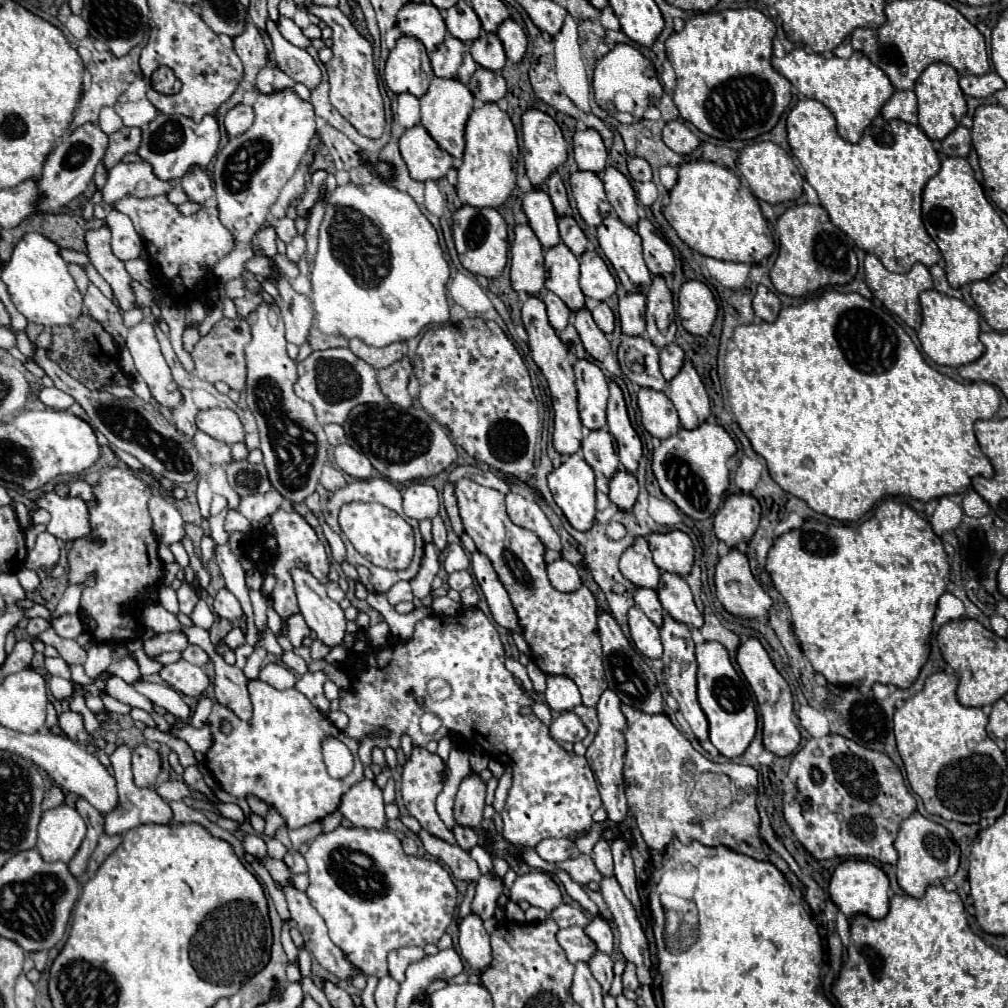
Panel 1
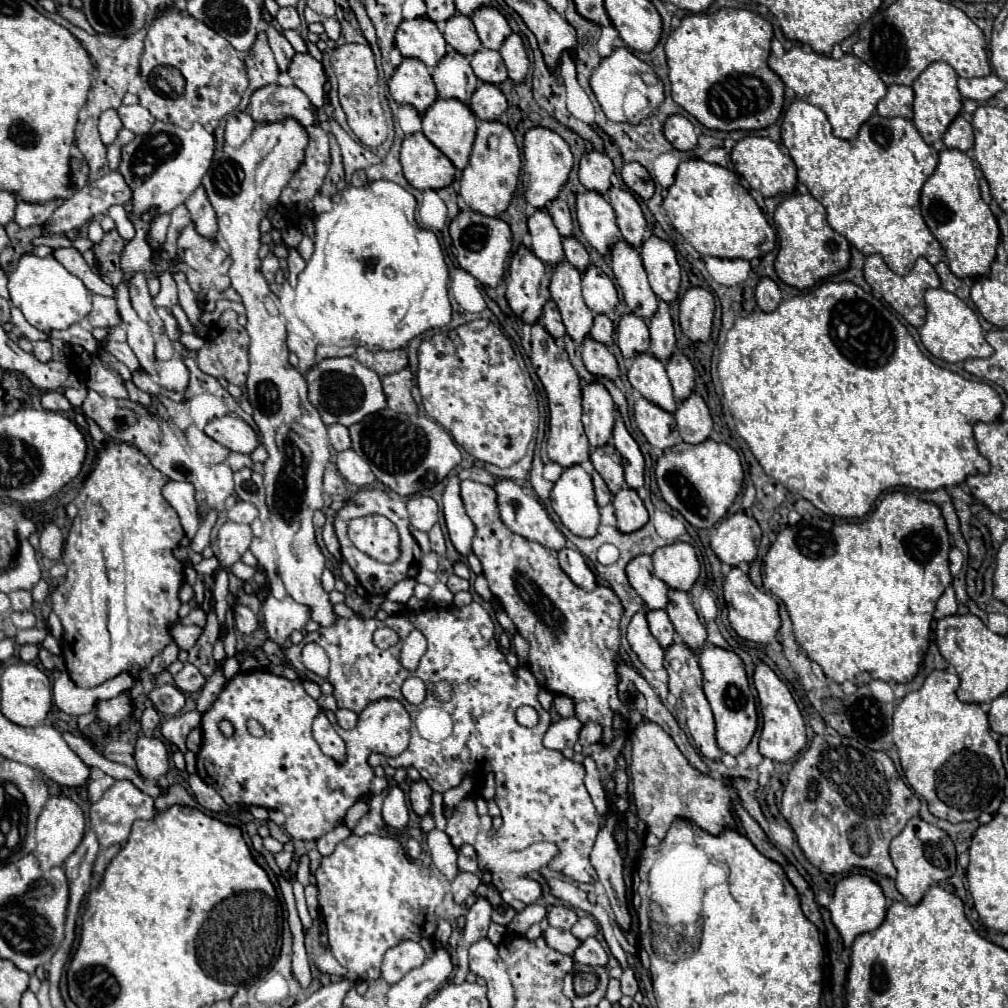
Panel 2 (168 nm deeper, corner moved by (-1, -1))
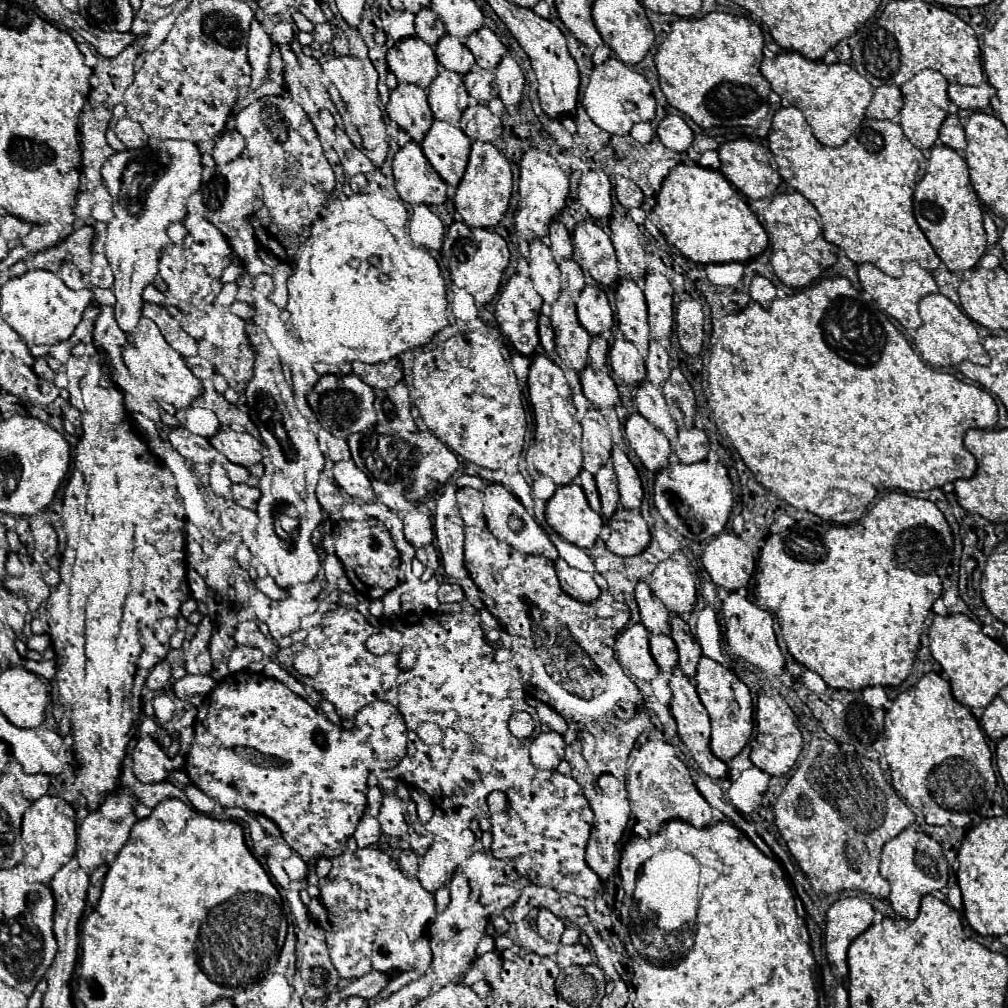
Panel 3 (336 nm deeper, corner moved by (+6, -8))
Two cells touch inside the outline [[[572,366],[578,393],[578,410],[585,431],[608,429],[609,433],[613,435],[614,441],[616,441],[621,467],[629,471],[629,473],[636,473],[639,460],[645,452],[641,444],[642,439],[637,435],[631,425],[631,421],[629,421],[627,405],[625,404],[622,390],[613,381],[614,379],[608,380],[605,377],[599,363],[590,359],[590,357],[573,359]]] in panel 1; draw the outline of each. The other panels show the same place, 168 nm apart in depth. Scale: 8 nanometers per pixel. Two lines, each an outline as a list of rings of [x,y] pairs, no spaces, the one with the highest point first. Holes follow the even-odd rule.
[[[586,358],[572,362],[578,393],[578,410],[585,431],[606,428],[606,408],[610,396],[608,379],[599,363]]]
[[[608,380],[610,396],[606,408],[606,429],[616,441],[621,467],[634,474],[645,452],[641,444],[642,439],[629,421],[623,392],[613,380]]]

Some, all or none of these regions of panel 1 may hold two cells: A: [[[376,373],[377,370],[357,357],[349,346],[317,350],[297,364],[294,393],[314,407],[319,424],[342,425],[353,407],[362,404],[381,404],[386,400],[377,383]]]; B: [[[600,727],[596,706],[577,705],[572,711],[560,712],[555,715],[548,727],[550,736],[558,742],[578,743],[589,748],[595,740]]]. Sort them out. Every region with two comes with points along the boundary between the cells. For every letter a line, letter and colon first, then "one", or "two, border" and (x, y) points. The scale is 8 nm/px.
A: one
B: two, border (572, 712), (577, 715), (588, 731), (582, 741)

